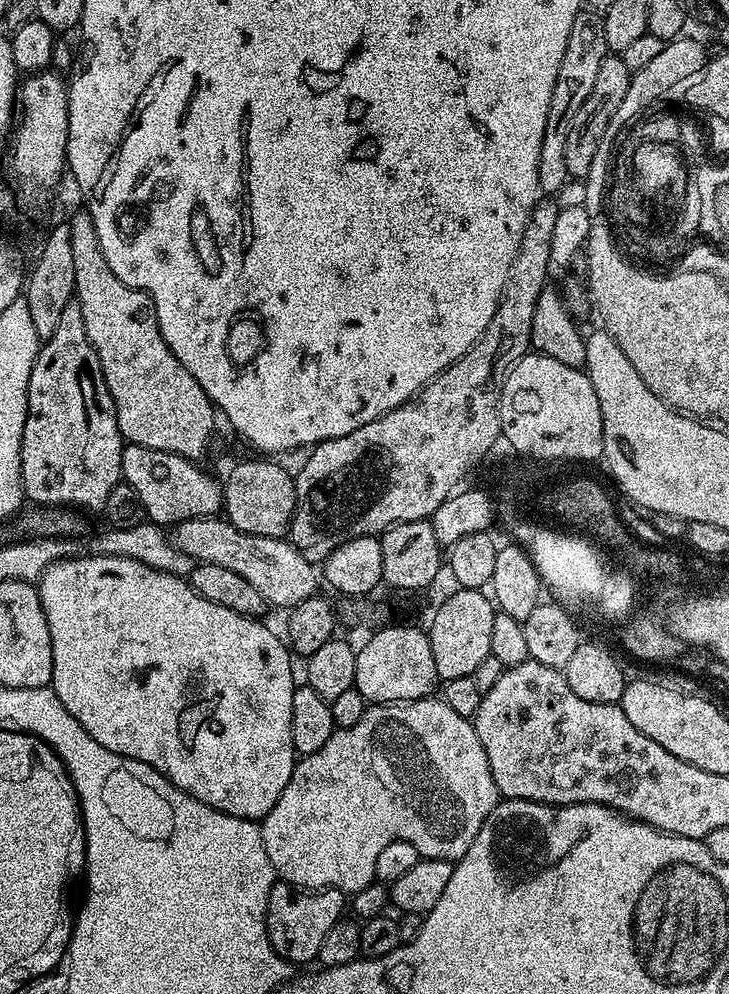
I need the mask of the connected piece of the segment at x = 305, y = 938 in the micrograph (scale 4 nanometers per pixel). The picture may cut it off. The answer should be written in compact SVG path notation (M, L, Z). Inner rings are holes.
M277 882L272 885L268 899L268 937L274 950L289 964L313 963L322 946L322 938L326 938L330 926L342 919L345 912L346 896L337 888L305 890Z

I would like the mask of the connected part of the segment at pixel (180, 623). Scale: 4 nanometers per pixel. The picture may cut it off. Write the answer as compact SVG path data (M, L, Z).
M86 555L73 556L67 560L57 560L55 564L52 564L40 575L38 591L40 593L40 601L42 602L42 610L46 614L46 622L50 626L50 646L52 647L52 682L50 687L56 691L58 698L62 698L62 706L66 706L66 710L70 710L70 714L74 714L74 718L78 718L78 722L90 734L90 738L94 738L94 742L102 742L102 746L106 746L106 750L114 750L114 754L122 754L126 758L134 758L138 762L142 762L146 766L158 770L158 774L166 777L178 790L182 790L186 794L198 798L198 802L202 802L211 808L216 808L219 812L237 816L240 820L255 820L260 822L263 821L266 813L274 810L274 802L278 802L282 790L286 790L286 782L290 782L290 774L296 769L296 761L298 759L298 753L294 750L294 742L290 738L290 714L292 713L294 690L298 687L298 680L296 680L295 674L292 673L293 653L281 637L279 640L266 625L260 624L264 622L261 622L259 619L243 616L234 610L226 610L226 606L218 606L218 602L210 602L206 598L202 598L202 594L194 591L192 585L188 583L185 577L175 576L169 572L159 572L142 562L138 562L134 558Z

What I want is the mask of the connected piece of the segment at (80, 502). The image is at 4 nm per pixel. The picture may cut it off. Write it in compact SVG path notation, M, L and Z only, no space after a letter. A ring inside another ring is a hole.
M72 299L66 310L62 310L62 319L52 337L41 343L34 370L30 370L28 413L26 426L22 430L22 482L25 497L36 506L74 508L88 514L103 513L110 490L114 490L114 486L122 480L120 467L124 445L98 354L94 346L90 346L90 338L86 338L82 310L76 299Z

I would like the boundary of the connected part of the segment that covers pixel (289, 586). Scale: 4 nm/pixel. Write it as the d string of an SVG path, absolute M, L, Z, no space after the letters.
M219 515L203 516L175 525L171 533L173 544L194 562L226 566L234 574L242 574L258 594L273 608L291 610L298 602L317 595L318 572L314 565L287 539L278 536L255 536L238 530Z

